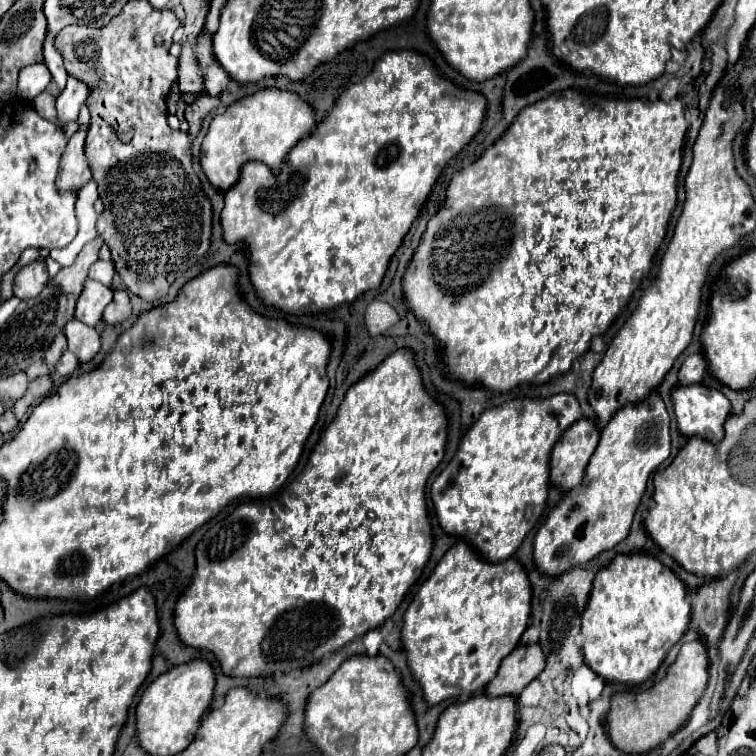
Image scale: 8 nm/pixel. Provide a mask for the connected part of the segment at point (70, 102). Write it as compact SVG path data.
M68 75L68 85L66 89L58 95L56 99L56 109L58 109L58 117L60 121L76 121L82 103L88 97L88 85L82 79L76 79L72 75Z

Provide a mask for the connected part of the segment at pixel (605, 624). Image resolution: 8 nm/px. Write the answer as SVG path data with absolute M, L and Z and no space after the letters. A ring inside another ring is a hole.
M642 551L616 555L596 573L582 615L584 661L606 681L642 683L688 629L690 609L686 585L658 557Z

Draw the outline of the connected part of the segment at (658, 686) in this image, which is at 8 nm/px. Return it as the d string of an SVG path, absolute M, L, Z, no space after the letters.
M702 641L684 643L668 673L646 691L614 693L610 711L606 715L606 729L610 741L624 753L640 755L658 747L664 739L674 735L690 717L694 705L702 697L708 683L708 655Z

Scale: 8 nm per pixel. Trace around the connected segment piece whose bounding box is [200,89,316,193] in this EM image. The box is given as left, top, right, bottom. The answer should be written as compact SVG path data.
M262 89L232 103L222 115L216 115L210 121L208 133L202 141L202 173L208 177L212 187L218 187L218 191L224 193L228 187L236 185L240 169L248 161L262 161L270 169L278 169L290 149L302 137L310 135L314 127L314 111L308 103L298 99L298 95L280 89Z

